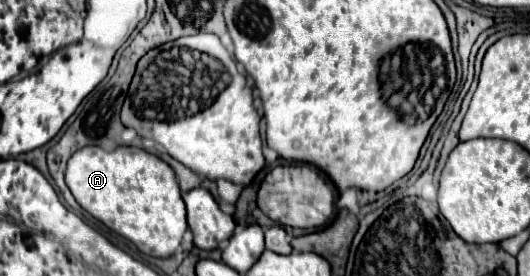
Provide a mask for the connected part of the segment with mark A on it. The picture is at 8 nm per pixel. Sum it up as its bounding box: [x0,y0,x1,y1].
[66,146,188,256]

